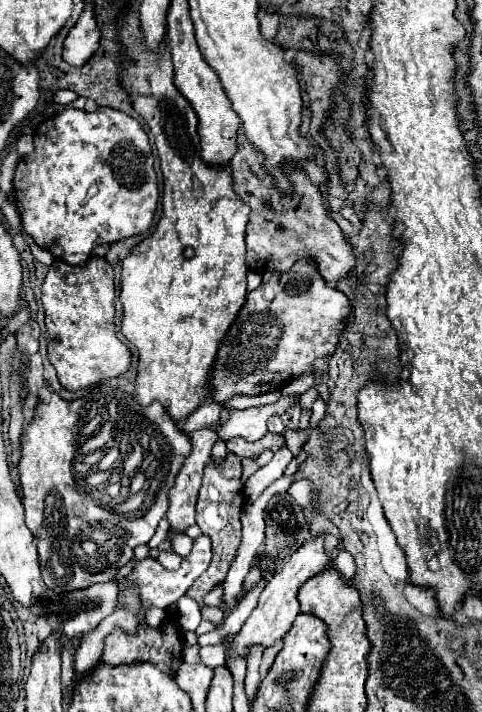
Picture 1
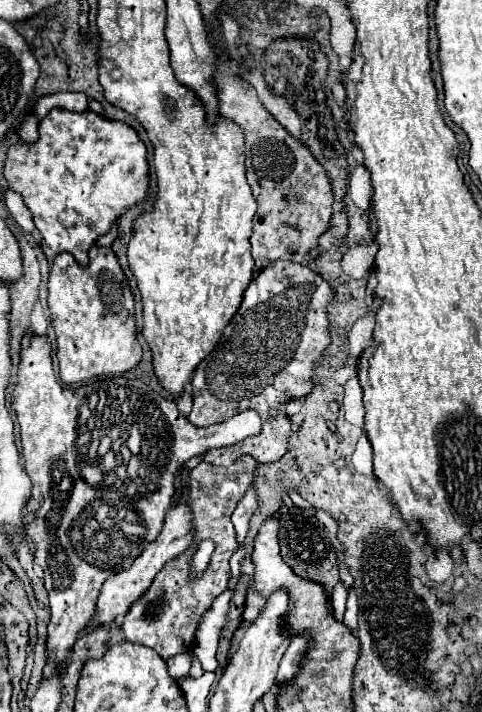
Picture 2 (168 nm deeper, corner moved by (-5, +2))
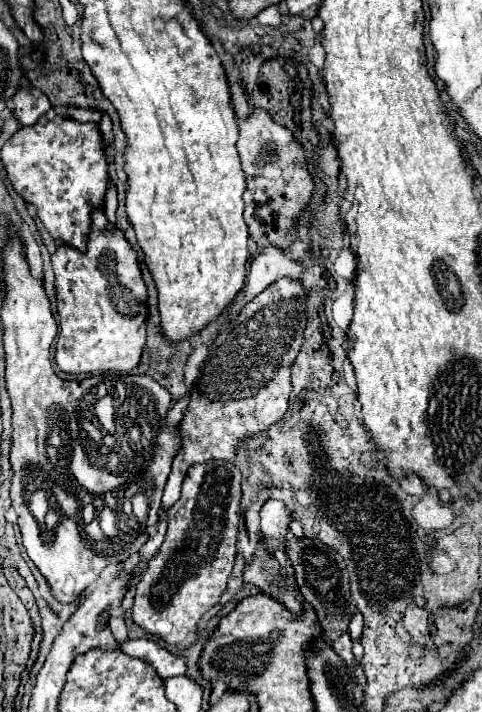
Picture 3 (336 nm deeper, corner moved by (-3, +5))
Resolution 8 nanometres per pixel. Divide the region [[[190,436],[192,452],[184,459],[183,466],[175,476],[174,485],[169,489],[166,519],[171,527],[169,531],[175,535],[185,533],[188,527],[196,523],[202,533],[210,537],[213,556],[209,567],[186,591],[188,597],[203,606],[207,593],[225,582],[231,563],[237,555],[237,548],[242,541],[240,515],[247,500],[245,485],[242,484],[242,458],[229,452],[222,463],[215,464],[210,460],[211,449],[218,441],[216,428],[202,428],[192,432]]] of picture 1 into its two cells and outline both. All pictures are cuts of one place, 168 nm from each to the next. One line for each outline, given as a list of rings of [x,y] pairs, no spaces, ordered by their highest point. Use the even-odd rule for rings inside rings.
[[[202,428],[190,434],[192,443],[192,452],[184,459],[183,466],[177,476],[175,476],[174,485],[169,489],[169,507],[166,513],[166,519],[169,523],[169,531],[177,535],[185,533],[185,530],[196,523],[196,501],[202,482],[202,474],[205,465],[210,462],[211,449],[218,441],[216,428]]]
[[[230,452],[226,456],[222,463],[215,464],[210,461],[205,465],[196,501],[196,524],[199,525],[203,534],[210,537],[213,552],[207,571],[200,575],[186,591],[187,596],[194,599],[200,606],[203,606],[204,597],[211,589],[225,582],[231,563],[237,555],[237,548],[242,541],[240,515],[247,503],[245,485],[242,484],[242,458]]]

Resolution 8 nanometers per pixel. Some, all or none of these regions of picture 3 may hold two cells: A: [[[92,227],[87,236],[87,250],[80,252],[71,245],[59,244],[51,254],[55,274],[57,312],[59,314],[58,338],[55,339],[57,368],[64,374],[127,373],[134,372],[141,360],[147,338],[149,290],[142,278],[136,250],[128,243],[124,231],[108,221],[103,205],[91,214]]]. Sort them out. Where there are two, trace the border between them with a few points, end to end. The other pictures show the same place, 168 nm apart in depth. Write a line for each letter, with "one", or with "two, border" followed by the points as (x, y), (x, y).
A: one

